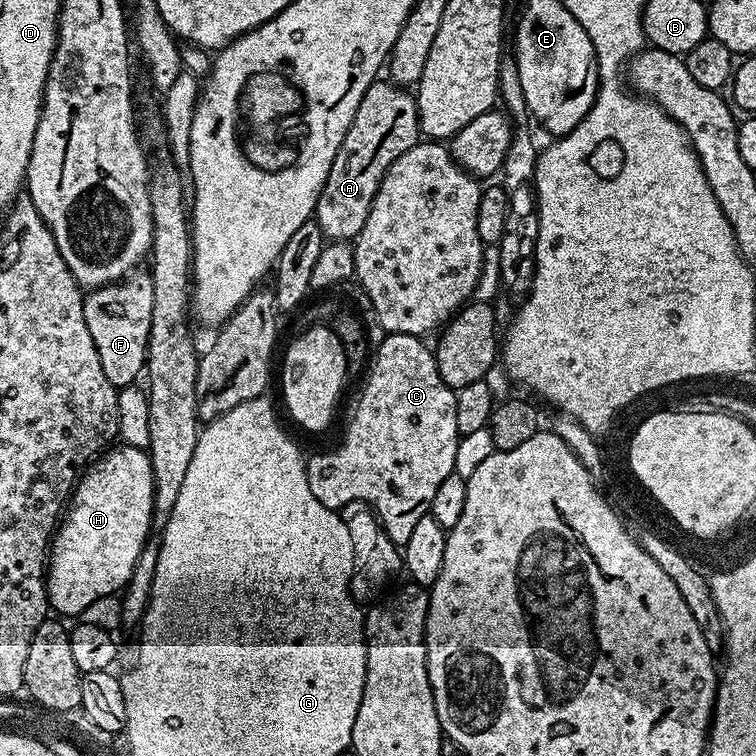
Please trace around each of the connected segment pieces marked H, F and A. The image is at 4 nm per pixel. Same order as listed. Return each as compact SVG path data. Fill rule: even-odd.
M132 444L116 447L109 447L77 480L66 515L59 521L50 541L50 555L46 561L48 607L57 617L83 617L86 606L91 606L97 598L114 596L127 588L142 550L150 543L148 535L154 532L154 474L148 453L143 447L135 448Z
M144 270L133 271L122 280L91 289L84 297L86 330L90 330L90 338L94 338L102 374L110 378L117 390L130 387L145 371L153 314L154 286L151 275Z
M378 78L362 94L362 102L358 102L358 110L354 114L354 122L350 122L350 130L346 130L346 138L342 138L342 146L338 146L338 154L334 154L334 166L330 166L330 174L326 174L326 182L320 191L316 203L314 219L329 241L355 241L356 235L366 226L366 214L370 214L370 206L374 202L374 194L378 194L378 186L386 174L386 170L406 150L410 150L421 139L416 97L407 87Z

